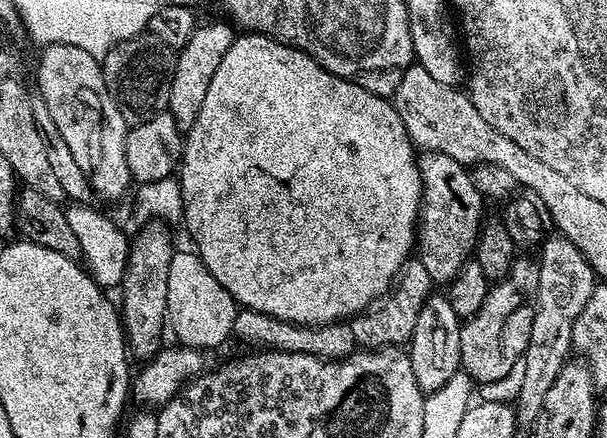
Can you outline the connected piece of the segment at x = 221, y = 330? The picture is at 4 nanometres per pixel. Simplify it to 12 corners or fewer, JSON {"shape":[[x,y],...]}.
{"shape":[[175,251],[167,321],[183,347],[230,340],[238,305],[195,251]]}

